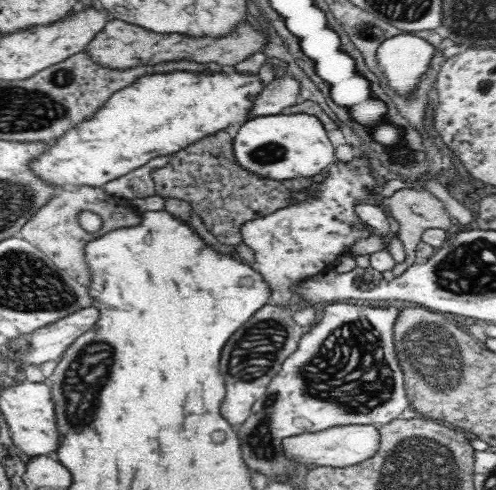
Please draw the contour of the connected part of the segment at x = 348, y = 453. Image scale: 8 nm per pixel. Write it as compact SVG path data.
M346 424L346 426L332 426L330 430L322 430L316 434L302 434L294 438L286 438L282 442L284 454L290 462L298 464L318 464L330 468L346 468L368 460L380 450L380 430L374 424Z

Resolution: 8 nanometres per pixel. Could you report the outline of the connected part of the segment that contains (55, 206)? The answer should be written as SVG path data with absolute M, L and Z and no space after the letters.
M82 186L76 192L68 192L68 190L60 190L56 194L54 200L46 202L30 220L26 226L22 226L22 230L18 232L20 238L28 240L30 244L34 244L36 248L40 248L46 256L52 258L52 262L62 268L64 272L68 272L78 284L88 286L90 284L90 268L86 266L86 254L84 254L84 244L88 244L94 238L100 238L100 234L88 234L80 224L78 224L78 214L82 210L90 210L94 214L98 214L102 218L102 234L122 228L122 226L138 226L140 222L140 212L132 208L132 204L128 200L118 200L114 196L110 196L104 188L90 188L90 186Z

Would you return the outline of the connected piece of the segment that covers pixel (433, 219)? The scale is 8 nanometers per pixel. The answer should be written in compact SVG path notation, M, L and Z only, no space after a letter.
M398 190L394 196L386 198L384 204L400 224L398 238L406 246L406 262L418 260L414 256L414 248L422 242L422 234L428 228L448 230L452 226L452 216L444 208L444 204L426 190Z

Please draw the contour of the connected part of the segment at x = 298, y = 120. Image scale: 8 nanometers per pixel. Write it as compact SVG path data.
M272 114L272 116L260 116L254 120L248 120L244 126L240 126L234 134L234 156L236 162L260 176L260 178L270 178L270 180L292 180L292 178L314 178L318 180L322 176L322 172L336 162L336 148L330 144L328 136L326 136L326 126L322 124L320 118L312 116L312 114Z

